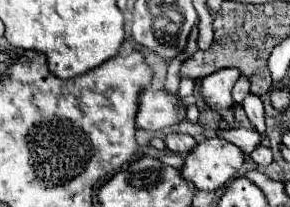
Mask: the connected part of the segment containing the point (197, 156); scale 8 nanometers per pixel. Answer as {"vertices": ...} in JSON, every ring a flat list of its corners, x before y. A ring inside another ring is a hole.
{"vertices":[[205,139,189,151,181,175,193,181,197,189,215,191,239,173,243,165,241,153,243,151,237,145,225,139]]}

